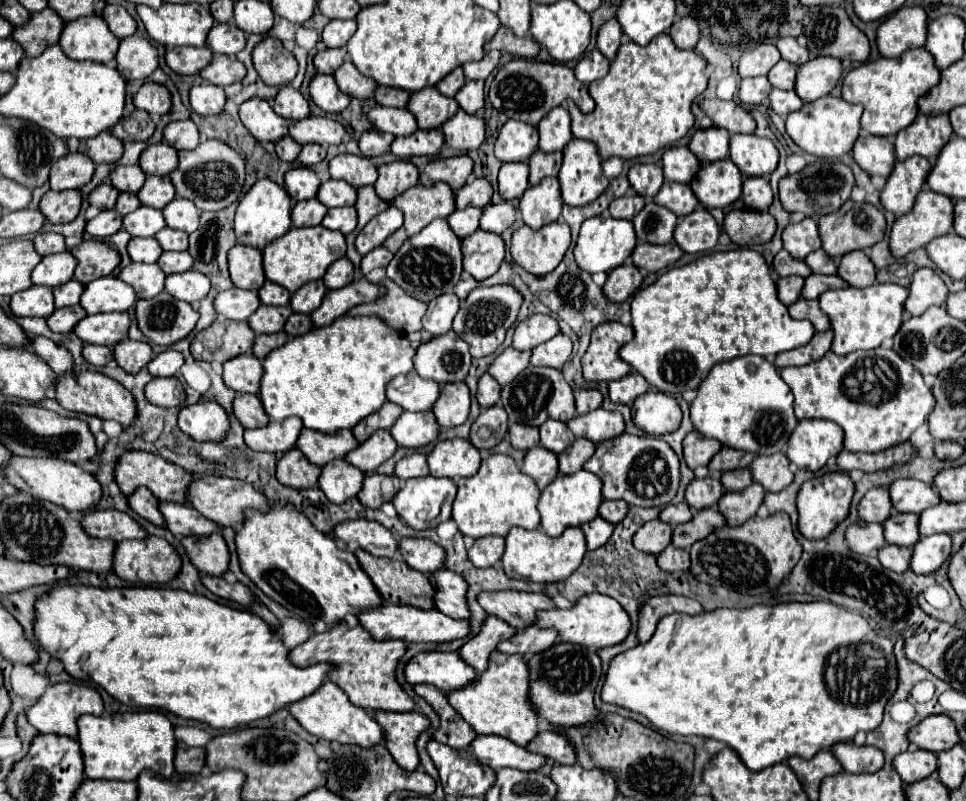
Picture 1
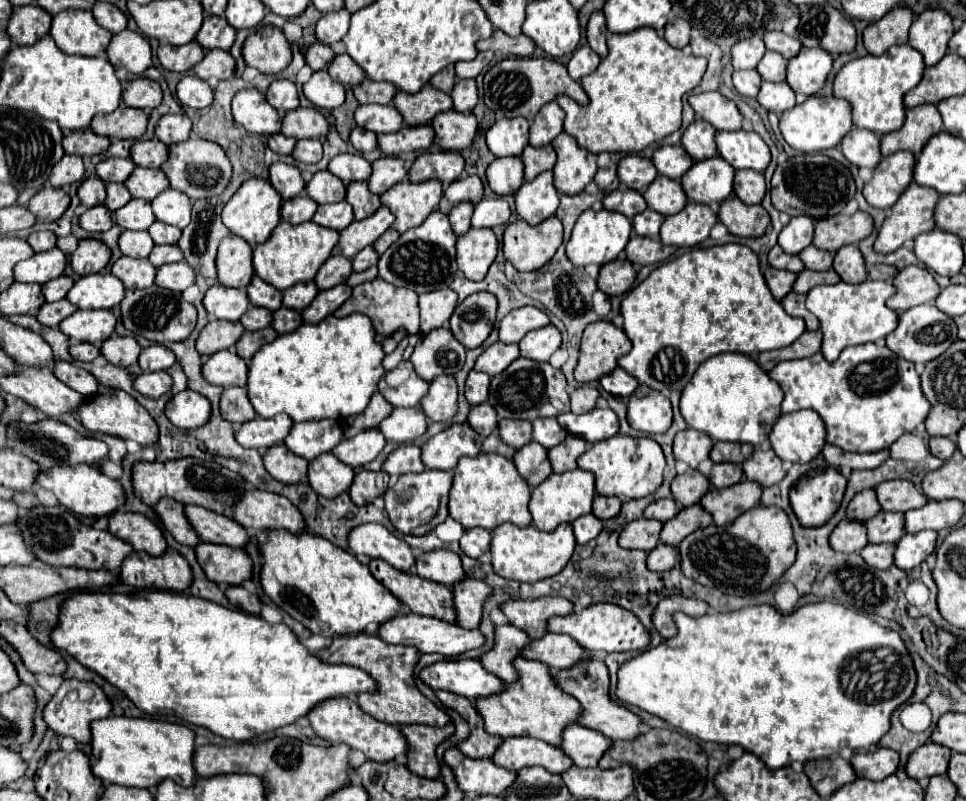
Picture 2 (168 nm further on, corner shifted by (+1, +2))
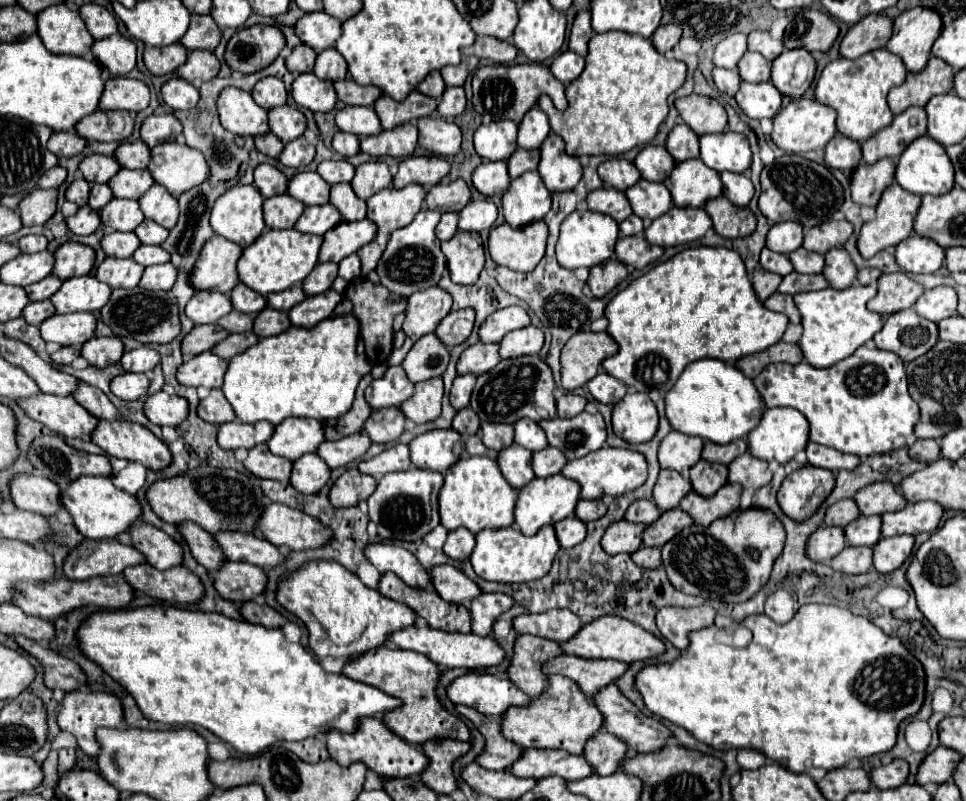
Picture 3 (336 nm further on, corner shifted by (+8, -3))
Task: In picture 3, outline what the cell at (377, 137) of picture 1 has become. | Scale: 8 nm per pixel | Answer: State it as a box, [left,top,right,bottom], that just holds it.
[332,132,360,158]

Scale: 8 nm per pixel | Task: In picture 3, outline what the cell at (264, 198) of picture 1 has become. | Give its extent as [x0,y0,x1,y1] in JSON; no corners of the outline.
[210,186,266,248]

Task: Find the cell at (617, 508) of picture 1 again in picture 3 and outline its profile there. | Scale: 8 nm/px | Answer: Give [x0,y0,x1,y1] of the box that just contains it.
[576,500,606,522]

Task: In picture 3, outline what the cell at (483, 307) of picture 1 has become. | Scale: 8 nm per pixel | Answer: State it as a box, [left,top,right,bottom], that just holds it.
[436,308,474,348]

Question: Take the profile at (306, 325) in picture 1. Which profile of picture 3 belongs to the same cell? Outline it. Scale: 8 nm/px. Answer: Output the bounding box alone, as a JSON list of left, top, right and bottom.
[254,306,290,338]

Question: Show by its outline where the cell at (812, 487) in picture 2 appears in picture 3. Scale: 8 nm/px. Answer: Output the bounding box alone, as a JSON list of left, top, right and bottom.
[778,466,834,520]

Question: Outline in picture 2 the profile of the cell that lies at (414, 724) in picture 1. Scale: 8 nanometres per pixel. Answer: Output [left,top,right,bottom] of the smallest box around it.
[399,725,453,777]

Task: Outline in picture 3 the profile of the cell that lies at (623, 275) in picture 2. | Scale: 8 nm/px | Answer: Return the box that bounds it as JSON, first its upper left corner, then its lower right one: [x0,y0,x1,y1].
[586,260,628,298]

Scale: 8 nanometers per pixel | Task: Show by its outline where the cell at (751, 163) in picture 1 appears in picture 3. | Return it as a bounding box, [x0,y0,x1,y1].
[700,130,752,172]

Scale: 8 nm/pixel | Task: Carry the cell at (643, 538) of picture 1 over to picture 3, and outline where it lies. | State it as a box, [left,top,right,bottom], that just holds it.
[600,520,646,556]

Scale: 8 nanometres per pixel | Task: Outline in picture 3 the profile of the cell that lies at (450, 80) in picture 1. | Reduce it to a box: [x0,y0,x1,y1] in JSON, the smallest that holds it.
[416,70,446,100]

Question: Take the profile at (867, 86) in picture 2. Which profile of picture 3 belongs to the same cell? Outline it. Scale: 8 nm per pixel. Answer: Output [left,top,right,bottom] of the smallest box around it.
[814,48,908,142]

